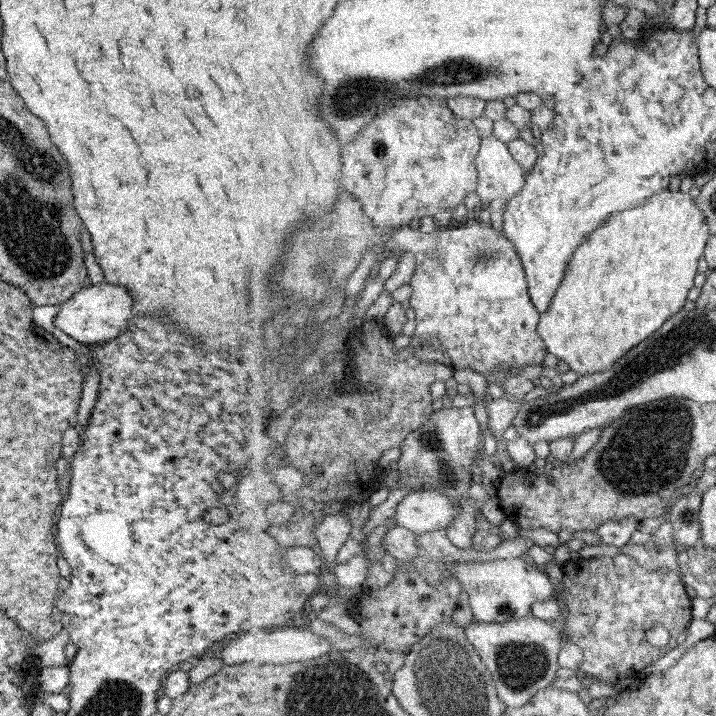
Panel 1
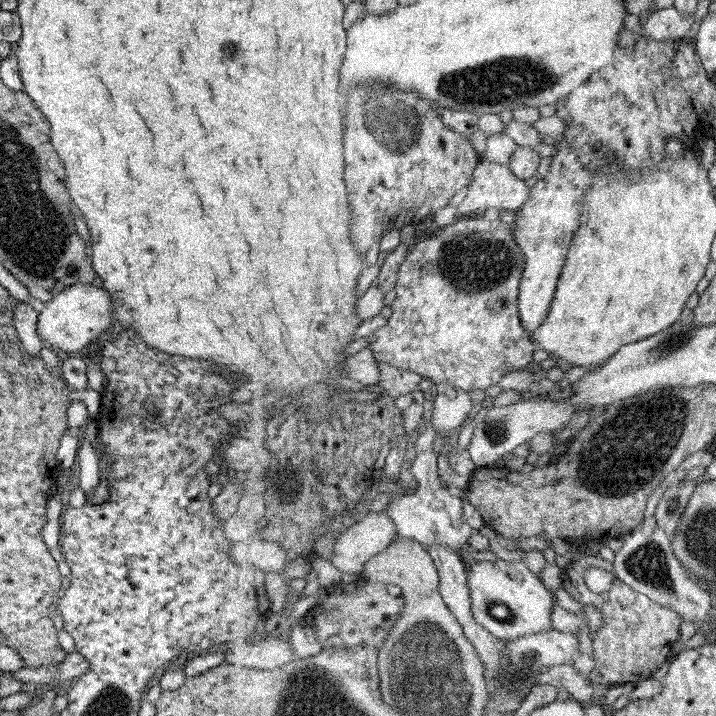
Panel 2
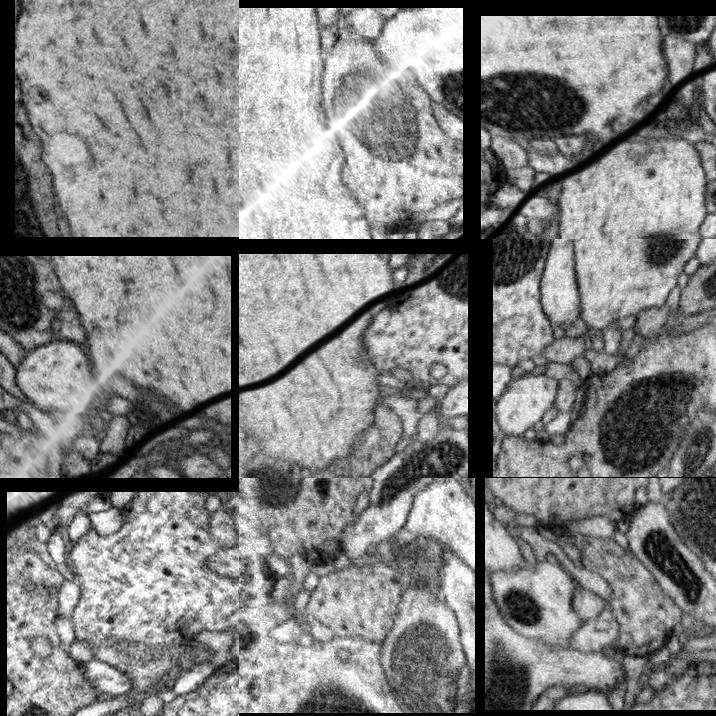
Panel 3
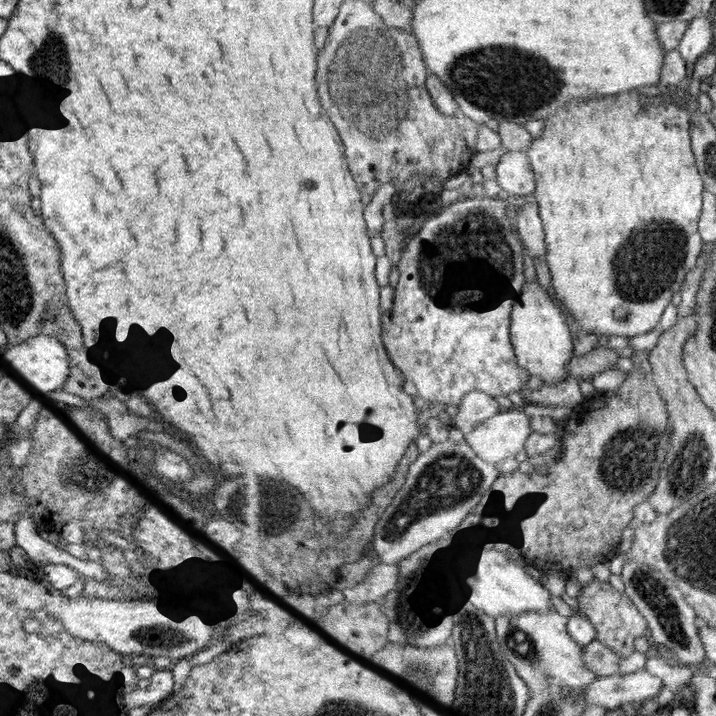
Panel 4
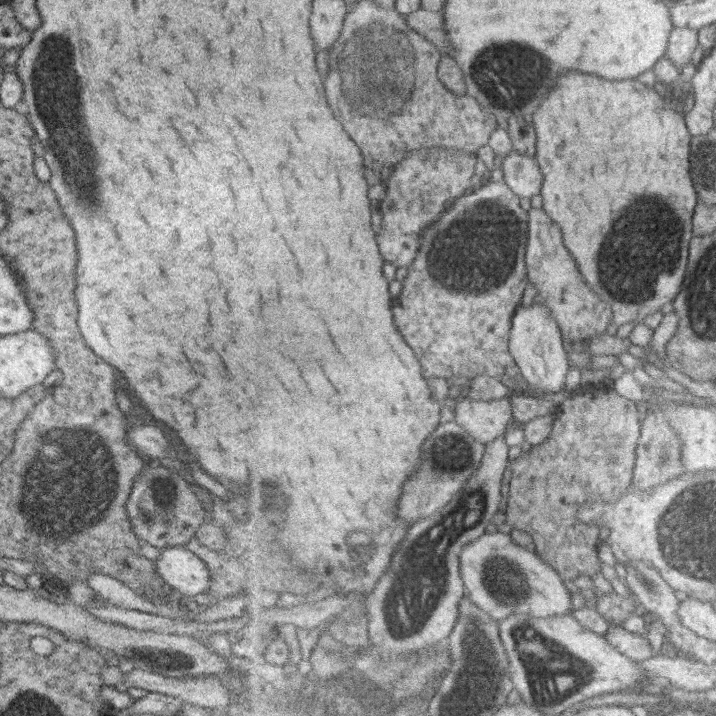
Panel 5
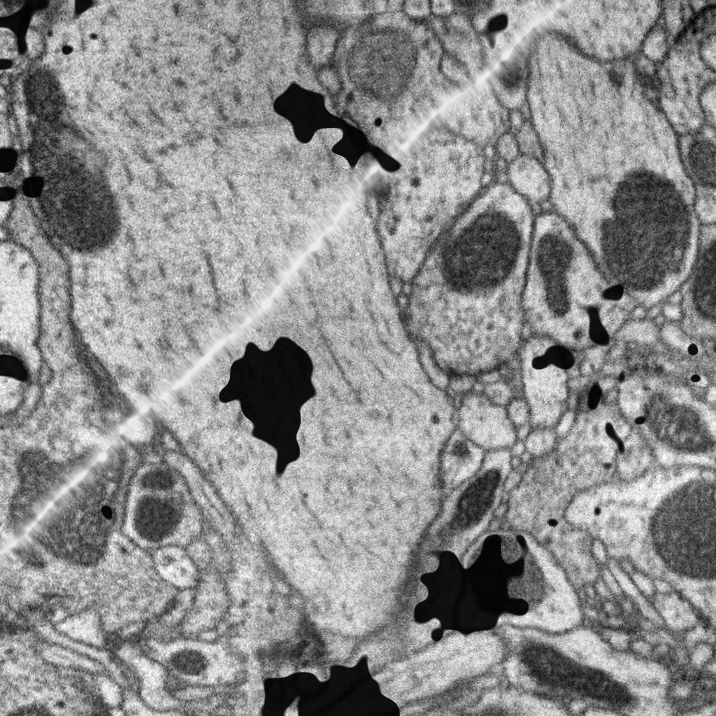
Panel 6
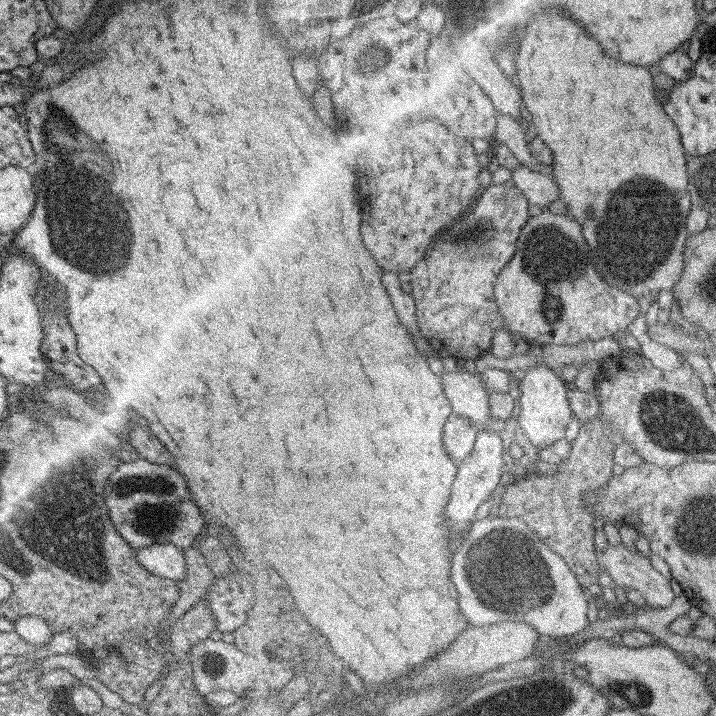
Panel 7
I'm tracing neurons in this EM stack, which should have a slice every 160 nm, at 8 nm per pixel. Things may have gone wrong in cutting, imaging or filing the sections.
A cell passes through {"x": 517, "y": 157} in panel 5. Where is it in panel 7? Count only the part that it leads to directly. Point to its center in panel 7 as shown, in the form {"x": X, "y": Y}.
{"x": 541, "y": 189}

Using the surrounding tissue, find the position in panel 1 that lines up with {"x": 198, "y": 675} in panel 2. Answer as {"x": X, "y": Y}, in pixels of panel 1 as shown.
{"x": 212, "y": 672}

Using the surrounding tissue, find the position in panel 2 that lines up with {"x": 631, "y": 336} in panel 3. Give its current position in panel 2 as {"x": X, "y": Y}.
{"x": 619, "y": 364}

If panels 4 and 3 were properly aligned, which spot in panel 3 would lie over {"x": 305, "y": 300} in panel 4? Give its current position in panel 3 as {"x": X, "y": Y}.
{"x": 304, "y": 321}

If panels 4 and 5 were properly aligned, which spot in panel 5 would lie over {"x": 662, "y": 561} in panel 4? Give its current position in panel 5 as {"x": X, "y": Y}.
{"x": 660, "y": 550}

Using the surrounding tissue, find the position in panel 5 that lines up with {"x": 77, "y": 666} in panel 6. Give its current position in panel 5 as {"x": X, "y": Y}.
{"x": 75, "y": 669}

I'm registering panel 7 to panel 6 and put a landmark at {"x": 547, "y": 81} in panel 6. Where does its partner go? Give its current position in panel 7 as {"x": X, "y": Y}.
{"x": 553, "y": 87}

